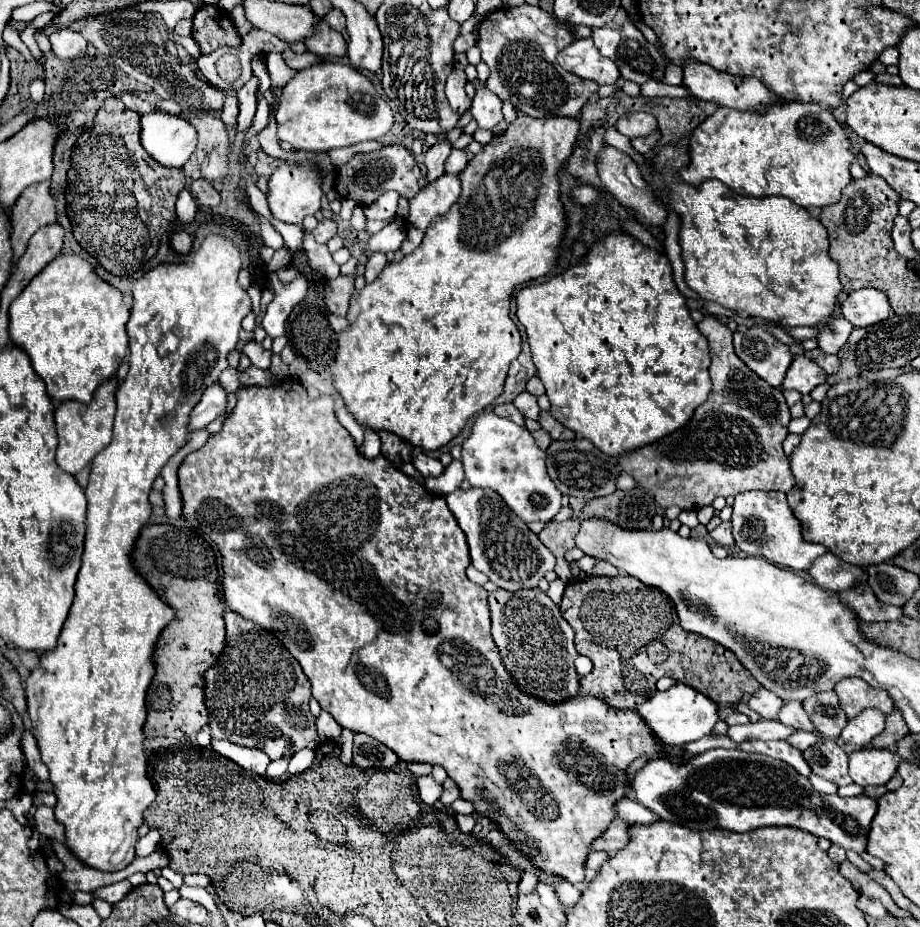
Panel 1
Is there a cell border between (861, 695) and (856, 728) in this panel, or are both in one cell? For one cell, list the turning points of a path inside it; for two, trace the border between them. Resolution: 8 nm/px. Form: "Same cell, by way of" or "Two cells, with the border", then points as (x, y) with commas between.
Two cells, with the border (848, 719), (857, 717), (865, 709), (870, 708), (878, 709), (886, 716)

